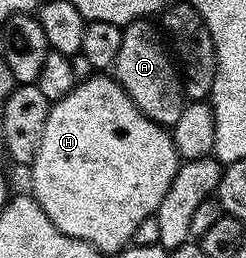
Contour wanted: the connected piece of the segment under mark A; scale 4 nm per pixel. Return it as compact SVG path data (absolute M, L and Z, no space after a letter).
M139 20L122 27L120 52L112 67L112 77L121 84L124 92L128 92L132 104L136 104L148 120L157 126L172 128L176 120L180 120L184 105L182 79L159 27L155 23L154 27L152 23L150 20Z

